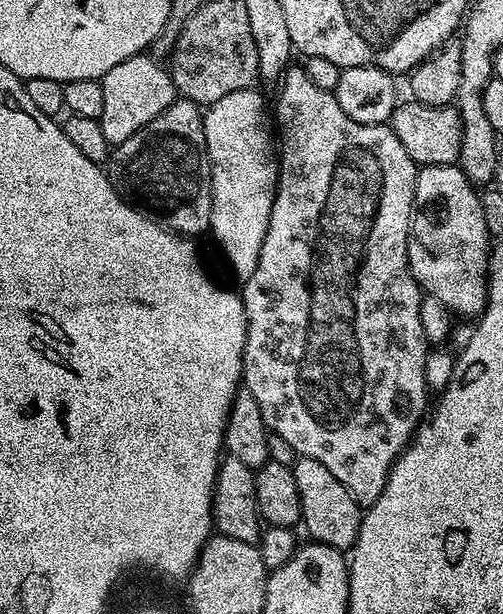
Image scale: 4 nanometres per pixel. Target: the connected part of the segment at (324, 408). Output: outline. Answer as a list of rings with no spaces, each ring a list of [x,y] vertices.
[[[295,64],[284,71],[279,88],[279,99],[273,102],[273,122],[277,127],[279,187],[275,189],[273,212],[269,216],[269,228],[265,232],[265,240],[261,244],[261,252],[257,256],[257,268],[253,268],[253,276],[245,279],[242,283],[243,290],[241,289],[243,307],[245,308],[245,316],[247,317],[247,339],[245,340],[245,348],[243,349],[242,385],[251,393],[253,400],[257,400],[257,408],[261,408],[261,416],[265,420],[265,424],[270,433],[281,436],[281,440],[287,441],[288,444],[293,444],[293,448],[298,457],[321,460],[321,464],[325,464],[325,468],[329,468],[329,472],[333,472],[333,476],[337,476],[337,480],[341,480],[341,484],[345,484],[347,491],[359,501],[360,507],[366,508],[375,503],[377,496],[381,496],[381,492],[387,483],[387,477],[391,471],[392,464],[399,459],[399,455],[403,453],[407,443],[415,437],[415,431],[419,429],[429,410],[429,402],[427,406],[429,391],[425,384],[425,360],[429,353],[429,343],[425,332],[421,328],[421,304],[423,303],[424,295],[421,293],[418,284],[413,280],[411,269],[407,263],[407,237],[411,231],[411,205],[415,199],[415,175],[417,173],[417,167],[415,161],[405,152],[401,140],[397,140],[397,136],[391,130],[390,125],[374,126],[373,124],[357,124],[357,120],[349,120],[349,116],[345,116],[345,112],[341,112],[341,104],[337,104],[334,93],[325,88],[317,88],[317,84],[313,84],[313,80],[307,78],[307,73],[303,70],[302,65]]]

